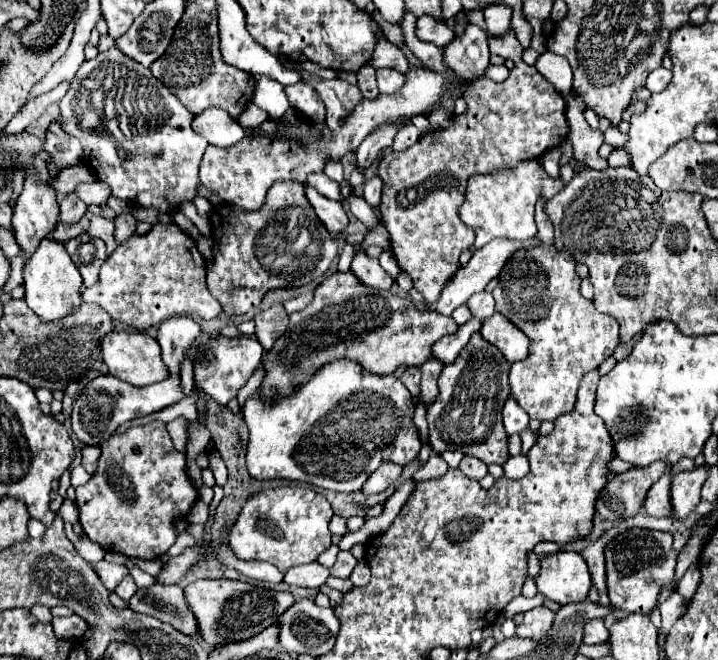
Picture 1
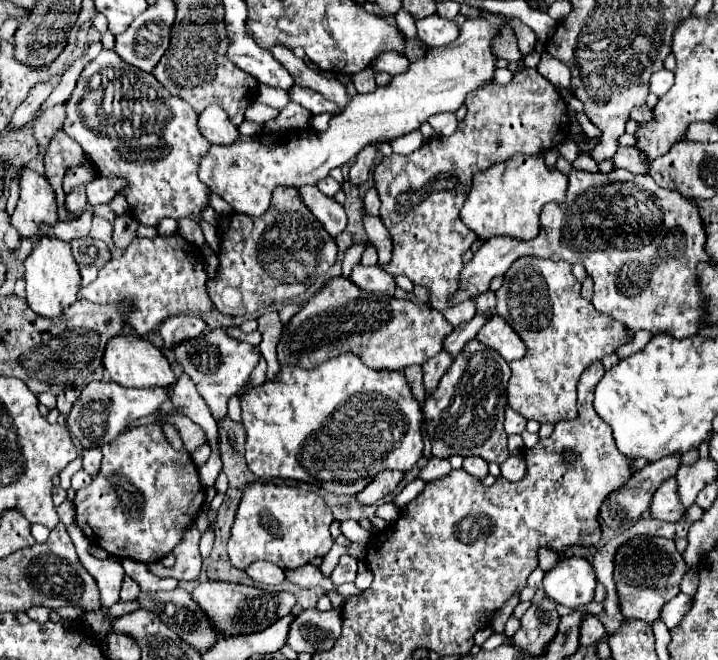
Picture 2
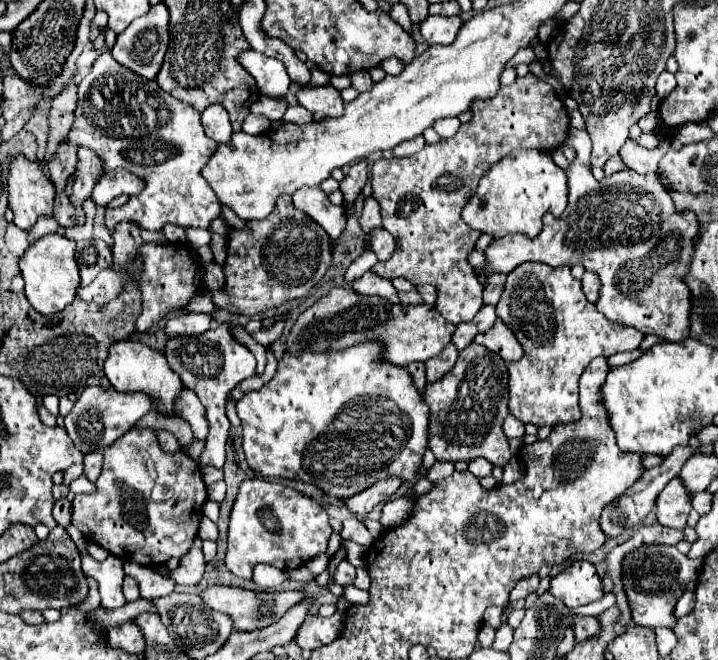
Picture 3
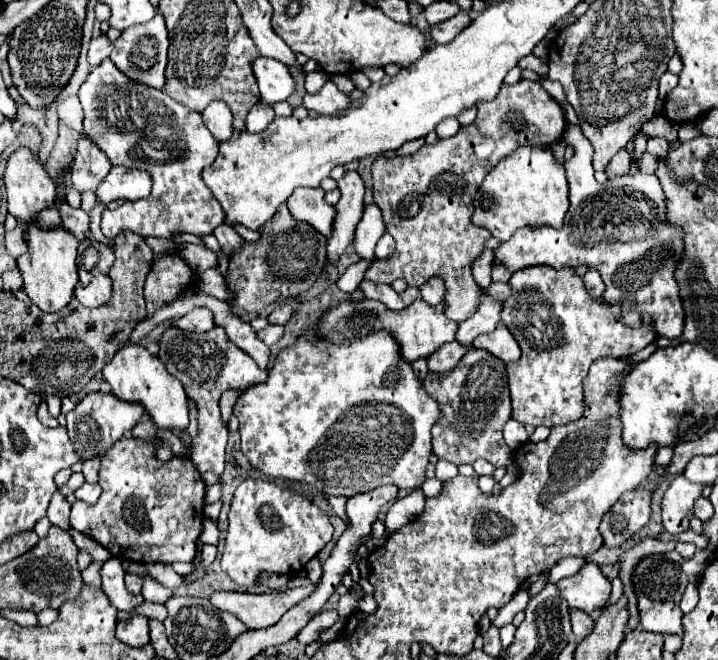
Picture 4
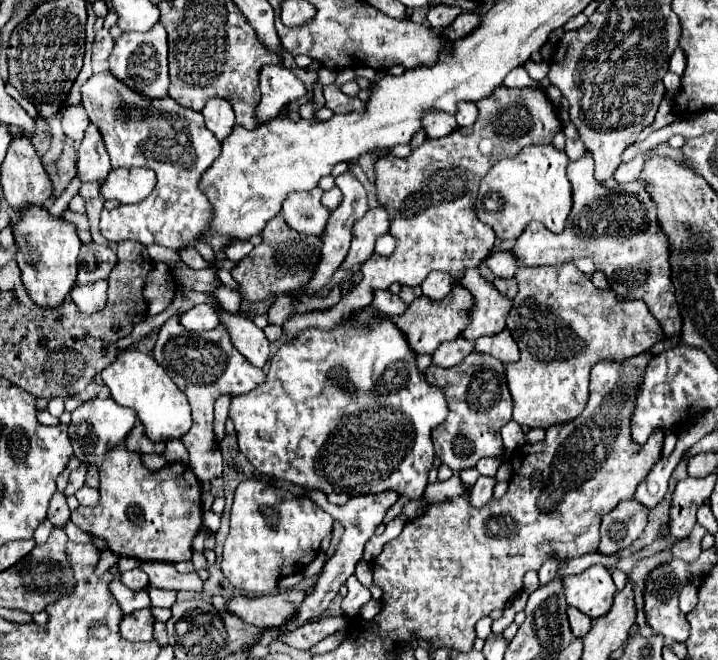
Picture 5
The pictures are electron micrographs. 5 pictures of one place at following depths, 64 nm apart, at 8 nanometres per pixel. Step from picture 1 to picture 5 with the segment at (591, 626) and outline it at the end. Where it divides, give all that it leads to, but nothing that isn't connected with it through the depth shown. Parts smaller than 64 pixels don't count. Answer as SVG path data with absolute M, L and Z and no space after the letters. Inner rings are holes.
M570 606L570 608L568 608L568 620L570 620L572 634L574 634L576 638L584 638L584 636L588 634L592 620L590 620L586 614L582 614L580 610L576 610L574 606Z

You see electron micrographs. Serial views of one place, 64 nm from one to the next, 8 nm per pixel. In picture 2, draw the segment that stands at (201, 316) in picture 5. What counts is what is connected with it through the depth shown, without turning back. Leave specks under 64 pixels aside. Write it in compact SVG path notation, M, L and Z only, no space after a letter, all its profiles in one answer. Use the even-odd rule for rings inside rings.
M178 314L172 318L166 318L162 328L160 328L160 336L164 340L164 346L170 348L182 340L200 336L206 330L206 322L200 316L194 314Z

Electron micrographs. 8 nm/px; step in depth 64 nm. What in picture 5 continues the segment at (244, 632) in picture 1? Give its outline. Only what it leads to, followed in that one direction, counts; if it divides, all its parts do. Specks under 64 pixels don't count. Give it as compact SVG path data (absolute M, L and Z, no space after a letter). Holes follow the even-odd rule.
M286 590L270 596L260 598L232 598L230 604L222 596L214 596L212 604L216 610L230 610L238 614L248 624L260 626L260 628L282 628L290 618L296 616L302 600L302 590Z

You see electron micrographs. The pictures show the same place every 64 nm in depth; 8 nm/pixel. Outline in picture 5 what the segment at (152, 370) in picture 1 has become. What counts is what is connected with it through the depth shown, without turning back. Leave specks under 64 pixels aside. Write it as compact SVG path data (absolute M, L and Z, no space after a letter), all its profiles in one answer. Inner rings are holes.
M124 350L118 358L100 372L104 384L110 388L112 398L126 408L136 412L136 418L144 426L146 438L152 442L166 444L168 440L180 440L192 428L192 414L186 396L168 378L164 368L148 354L138 350Z

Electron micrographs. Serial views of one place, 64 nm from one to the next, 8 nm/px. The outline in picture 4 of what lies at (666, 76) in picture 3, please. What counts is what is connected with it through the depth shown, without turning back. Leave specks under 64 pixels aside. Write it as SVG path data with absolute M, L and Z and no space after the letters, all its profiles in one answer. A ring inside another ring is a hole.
M666 72L662 78L660 78L660 98L666 98L678 84L678 76L672 74L672 72Z

